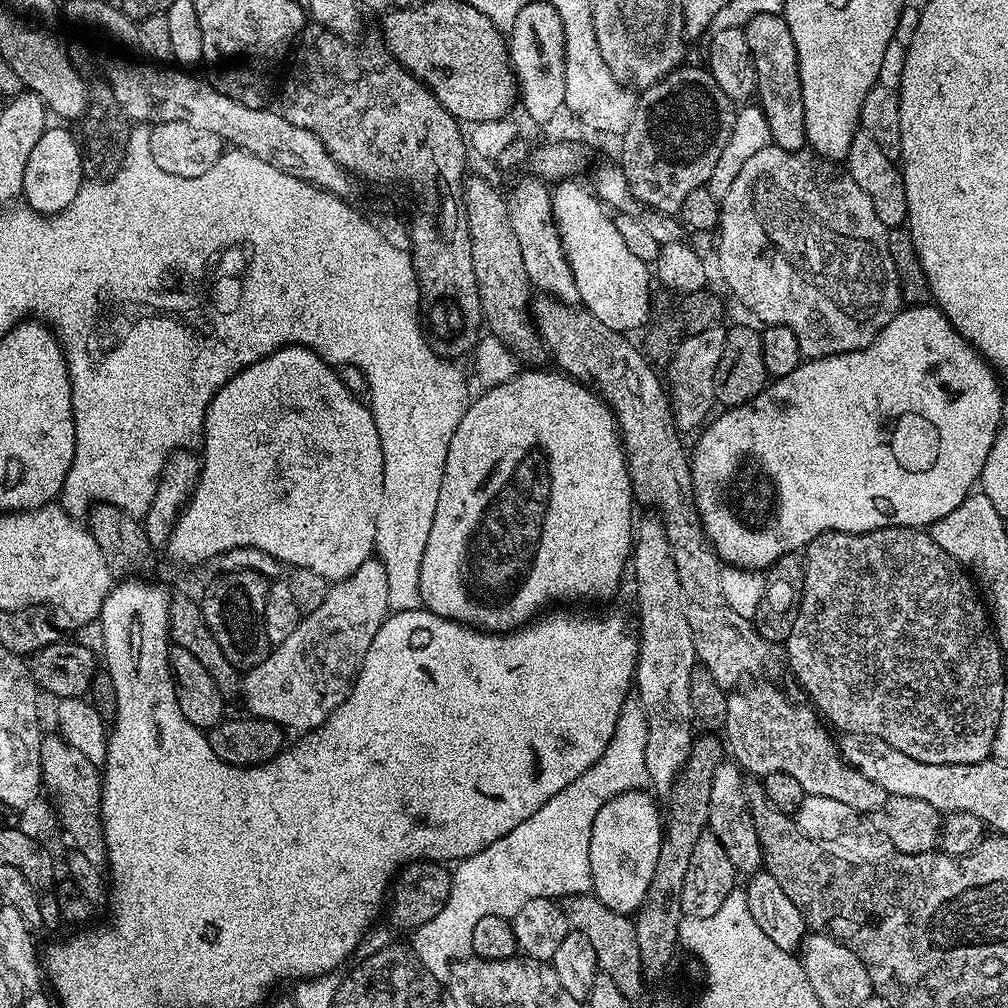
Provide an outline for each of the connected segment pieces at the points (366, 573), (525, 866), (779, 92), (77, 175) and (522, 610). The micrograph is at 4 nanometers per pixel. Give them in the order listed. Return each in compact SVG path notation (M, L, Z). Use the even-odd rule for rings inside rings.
M364 558L357 564L360 565L341 584L333 583L329 587L328 597L322 606L307 613L301 619L298 630L294 630L286 642L275 645L266 659L243 673L242 701L251 715L272 720L287 730L297 728L297 733L303 734L313 728L321 728L326 718L330 718L330 714L334 714L334 710L338 710L338 706L342 706L342 702L351 694L356 675L366 658L366 650L370 650L374 634L378 634L382 622L390 615L386 570L382 562L379 558Z
M629 695L624 702L624 708L618 718L618 726L614 726L614 736L610 738L610 746L566 790L560 790L550 798L550 802L543 804L538 811L526 822L514 826L510 834L498 838L490 846L486 846L478 854L467 856L451 869L452 885L450 898L446 898L446 906L430 922L415 929L411 933L410 947L413 954L434 974L434 978L441 982L447 981L452 972L452 965L457 960L463 960L471 953L474 926L487 916L516 916L528 900L534 898L563 898L566 896L582 896L592 892L592 875L590 874L590 834L594 826L594 818L598 810L610 798L623 792L639 792L649 787L650 781L646 770L646 734L648 723L644 708L640 705L639 695Z
M767 10L753 16L743 29L754 58L755 99L766 114L766 124L770 126L772 143L777 144L782 150L801 151L805 147L808 135L794 34L790 34L790 26L776 10Z
M48 126L31 150L26 161L22 196L28 199L25 200L27 207L35 212L55 214L62 211L74 202L81 184L85 183L82 148L73 136L64 128Z
M524 371L528 372L521 376L513 375L505 384L481 391L481 396L477 400L475 397L462 414L462 422L458 422L458 430L454 430L454 438L450 438L450 450L446 450L446 466L442 474L442 490L438 490L434 526L430 526L426 554L422 554L420 598L423 607L442 618L467 624L469 628L481 632L503 634L517 631L535 621L549 606L559 605L556 604L559 600L604 600L614 595L624 572L626 576L626 565L634 547L632 483L628 473L628 459L624 456L624 446L611 408L587 383L579 384L563 371Z

